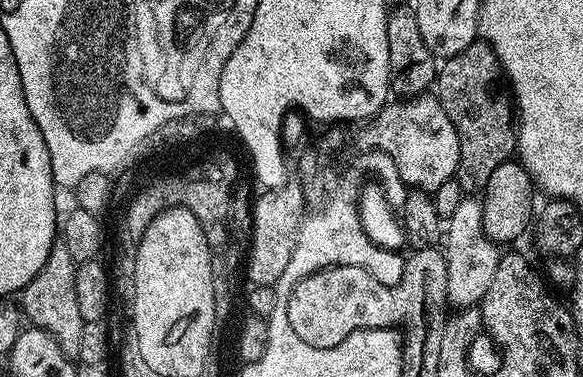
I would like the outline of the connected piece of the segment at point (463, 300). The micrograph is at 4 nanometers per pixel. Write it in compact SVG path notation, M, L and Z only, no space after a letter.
M464 197L443 227L447 293L450 304L457 309L480 304L481 299L487 293L487 285L491 285L491 277L495 277L495 269L502 257L498 244L492 243L485 236L481 204L480 198Z

